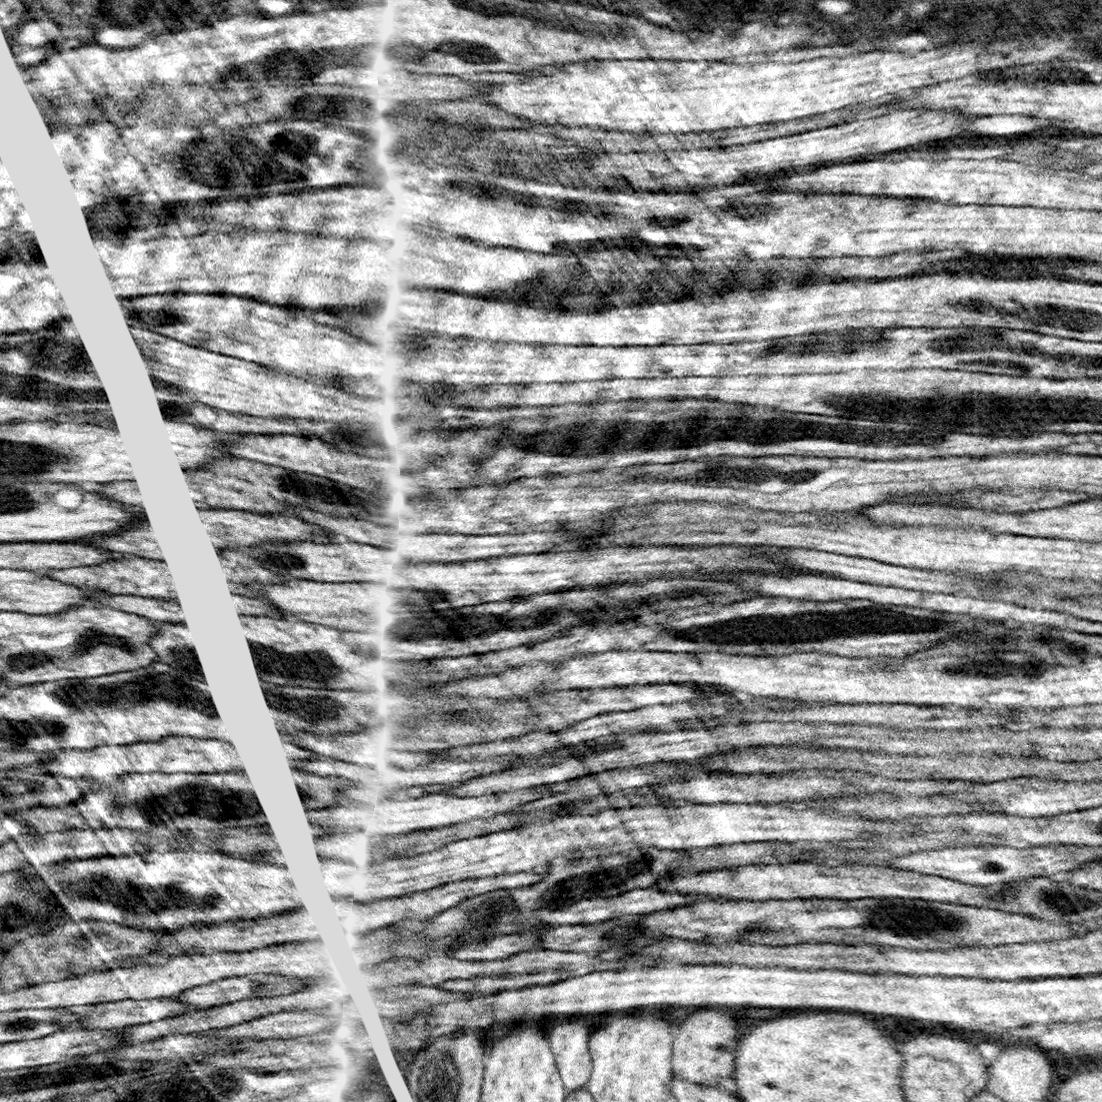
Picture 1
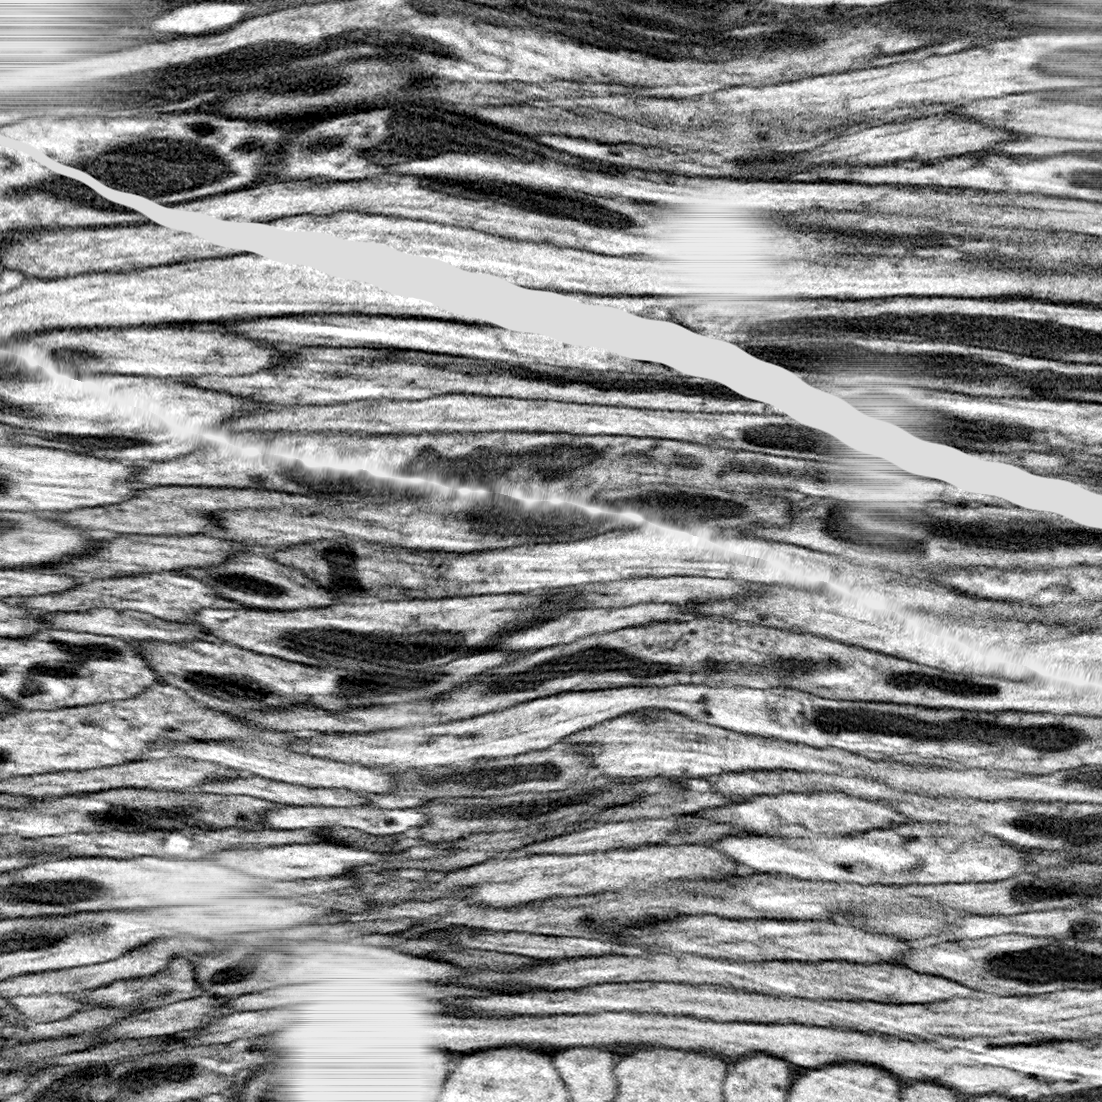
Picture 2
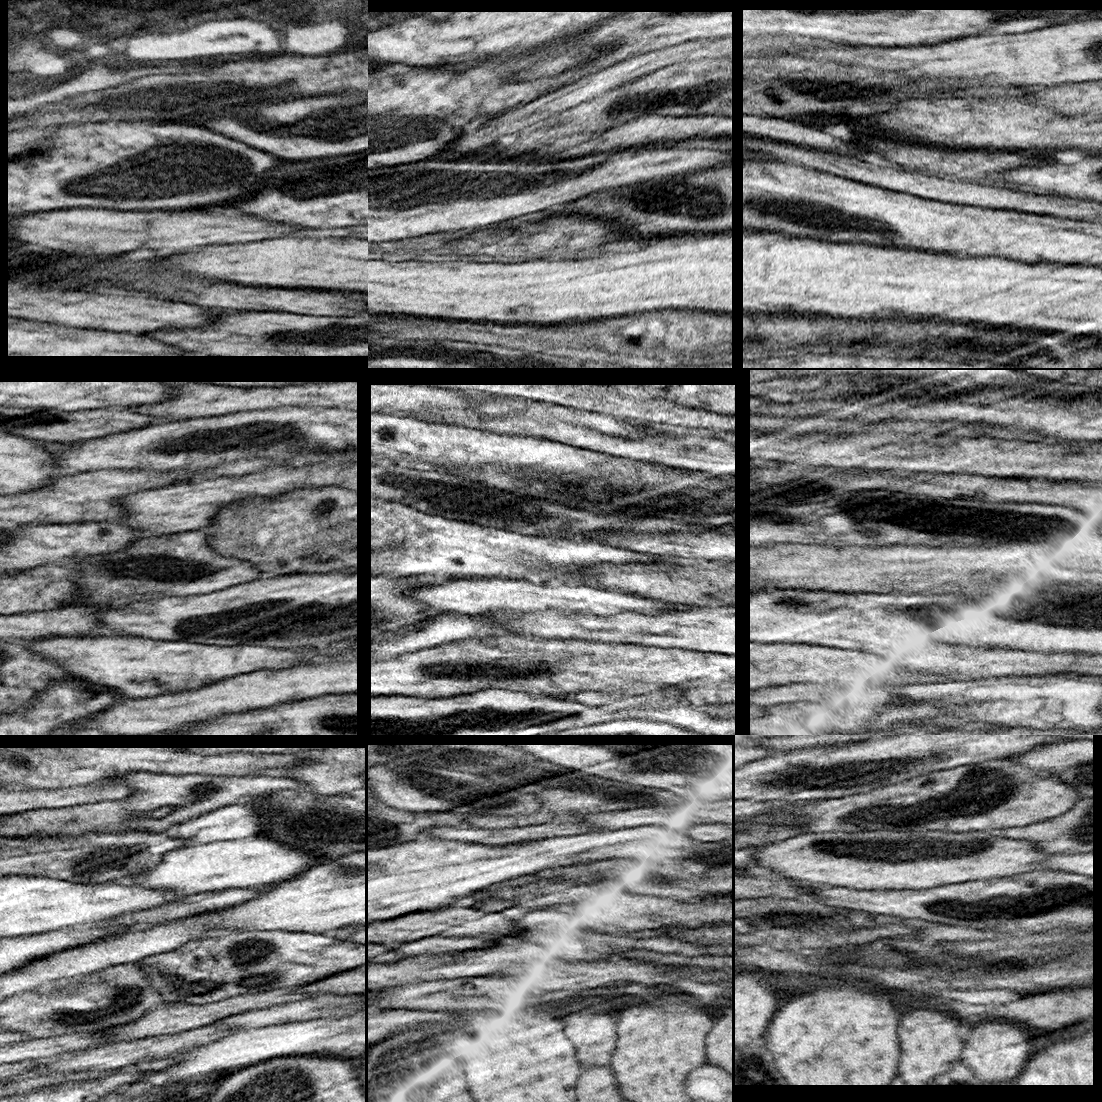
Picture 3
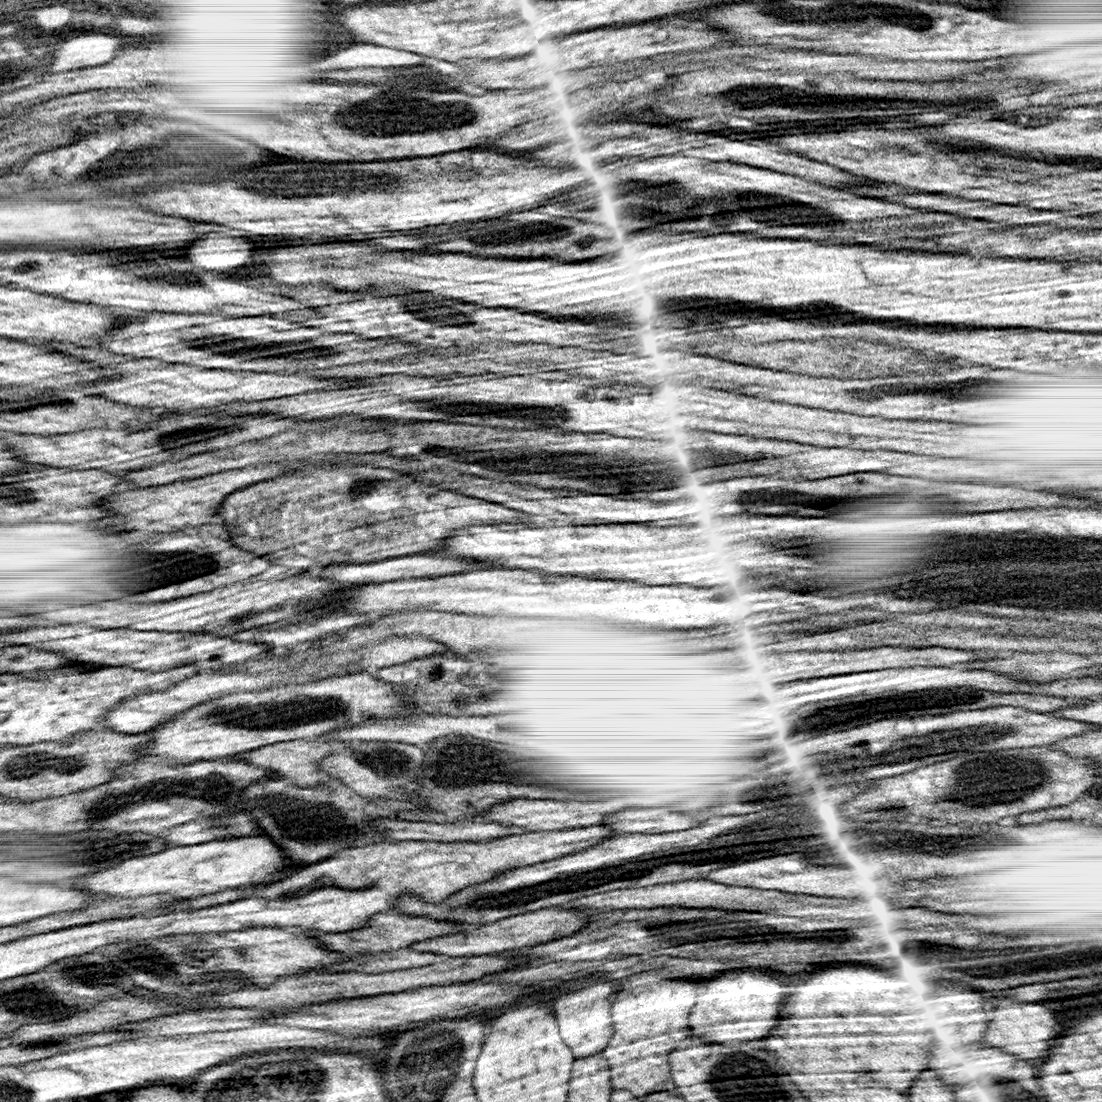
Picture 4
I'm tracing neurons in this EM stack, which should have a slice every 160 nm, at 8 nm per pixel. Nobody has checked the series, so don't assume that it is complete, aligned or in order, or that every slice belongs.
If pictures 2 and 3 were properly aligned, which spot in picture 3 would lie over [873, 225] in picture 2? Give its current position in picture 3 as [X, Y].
[861, 216]

